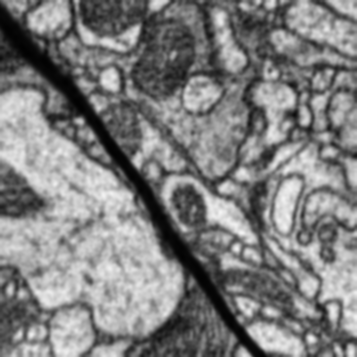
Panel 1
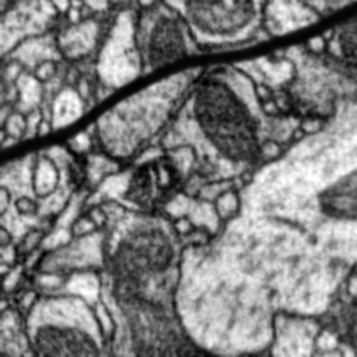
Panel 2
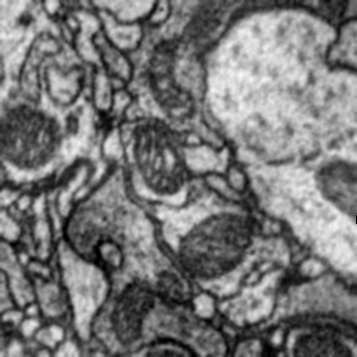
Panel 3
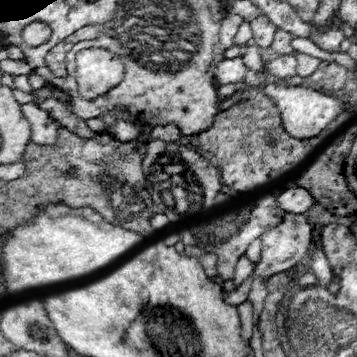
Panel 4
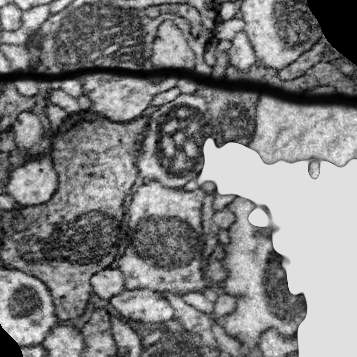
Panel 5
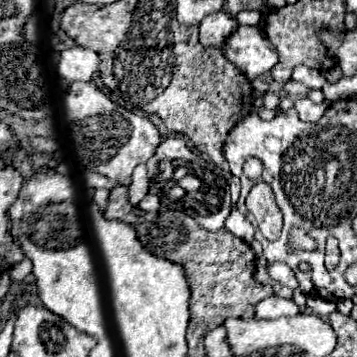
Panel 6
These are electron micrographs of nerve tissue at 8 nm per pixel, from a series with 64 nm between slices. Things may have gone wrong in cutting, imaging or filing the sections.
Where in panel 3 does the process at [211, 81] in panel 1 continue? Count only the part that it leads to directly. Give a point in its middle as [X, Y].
[109, 252]

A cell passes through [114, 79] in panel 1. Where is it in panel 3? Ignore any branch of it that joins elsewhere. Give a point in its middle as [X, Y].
[203, 306]

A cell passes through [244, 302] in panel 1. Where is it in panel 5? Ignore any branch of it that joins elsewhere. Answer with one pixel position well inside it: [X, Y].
[242, 53]

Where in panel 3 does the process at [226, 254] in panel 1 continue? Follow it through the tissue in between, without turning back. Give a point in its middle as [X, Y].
[117, 63]

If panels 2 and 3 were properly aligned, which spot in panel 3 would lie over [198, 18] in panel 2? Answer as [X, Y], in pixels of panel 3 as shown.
[152, 351]

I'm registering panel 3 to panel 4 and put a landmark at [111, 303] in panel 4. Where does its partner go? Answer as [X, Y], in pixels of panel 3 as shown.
[314, 123]

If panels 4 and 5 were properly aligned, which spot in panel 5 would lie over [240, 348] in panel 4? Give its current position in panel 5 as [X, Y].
[241, 350]

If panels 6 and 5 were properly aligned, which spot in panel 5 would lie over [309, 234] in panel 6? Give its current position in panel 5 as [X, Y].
[161, 37]

